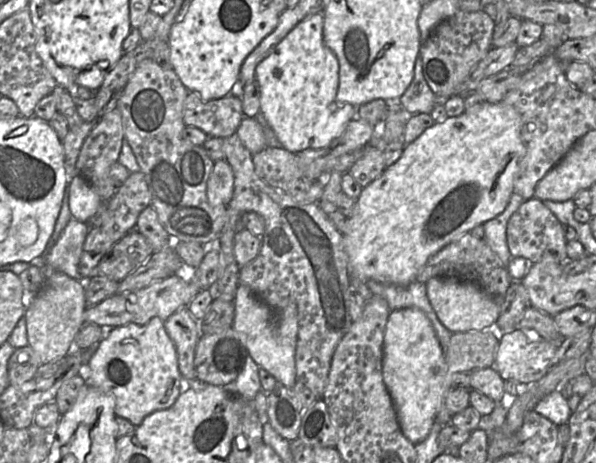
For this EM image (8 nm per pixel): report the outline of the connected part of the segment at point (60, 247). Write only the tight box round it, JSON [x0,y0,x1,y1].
[30,217,89,281]

